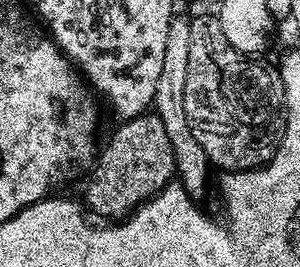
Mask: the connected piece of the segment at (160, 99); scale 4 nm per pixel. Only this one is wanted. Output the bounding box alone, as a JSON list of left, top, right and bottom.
[153,16,210,200]

